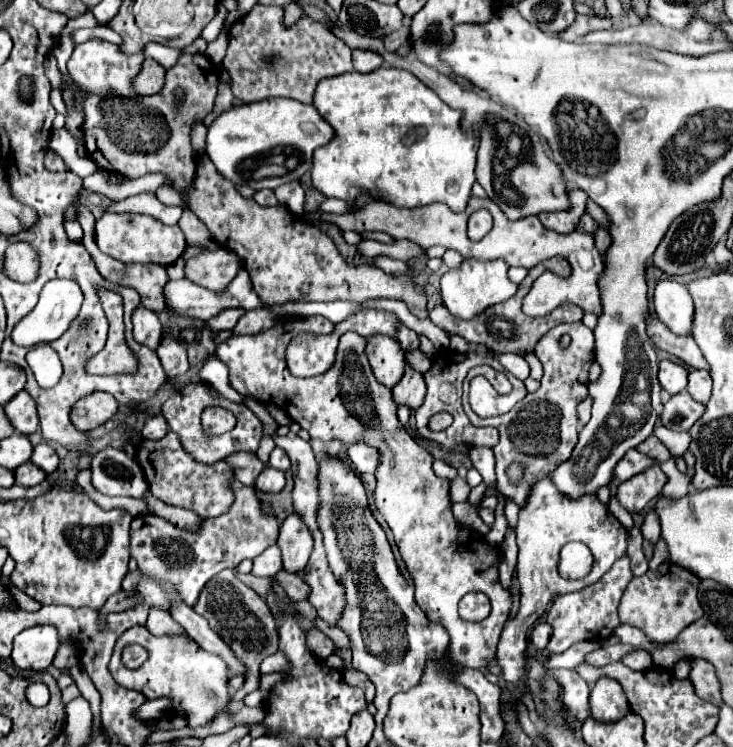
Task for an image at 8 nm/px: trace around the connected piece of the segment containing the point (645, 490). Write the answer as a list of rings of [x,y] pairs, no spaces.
[[[651,466],[645,472],[629,478],[627,482],[621,482],[617,490],[617,498],[621,506],[631,514],[641,512],[661,494],[665,482],[667,476],[663,478],[663,470],[659,466]]]

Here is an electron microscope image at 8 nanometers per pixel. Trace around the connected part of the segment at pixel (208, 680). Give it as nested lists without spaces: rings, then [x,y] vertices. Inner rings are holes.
[[[135,626],[117,640],[109,662],[109,672],[117,680],[117,684],[145,694],[147,700],[155,700],[161,696],[171,698],[173,712],[189,718],[191,728],[207,724],[217,714],[217,708],[229,704],[229,692],[227,692],[229,670],[225,662],[219,656],[201,650],[197,642],[183,636],[153,636],[145,626]],[[127,644],[141,644],[149,650],[147,662],[137,670],[129,670],[121,662],[121,652]]]

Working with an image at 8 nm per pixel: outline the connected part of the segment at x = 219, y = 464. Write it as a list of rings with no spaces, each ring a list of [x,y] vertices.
[[[167,432],[161,440],[141,440],[135,454],[137,462],[147,470],[147,482],[155,496],[171,506],[187,508],[199,514],[201,518],[215,518],[225,514],[233,504],[233,490],[229,482],[233,482],[235,474],[225,460],[217,460],[209,466],[201,466],[201,462],[193,462],[177,434]]]

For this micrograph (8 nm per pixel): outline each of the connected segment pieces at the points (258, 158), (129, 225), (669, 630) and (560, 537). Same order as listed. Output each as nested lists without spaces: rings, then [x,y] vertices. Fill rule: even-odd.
[[[269,98],[223,112],[207,130],[207,156],[233,184],[247,184],[253,190],[275,190],[309,172],[313,166],[313,152],[331,142],[333,136],[333,128],[321,118],[315,106],[293,102],[291,98]],[[291,152],[299,152],[299,156],[295,156],[297,166],[293,166],[293,160],[287,164],[287,170],[271,164],[275,154]]]
[[[105,212],[95,224],[95,234],[97,234],[97,246],[107,256],[121,260],[121,262],[141,262],[141,264],[153,262],[153,264],[169,266],[187,248],[185,236],[183,236],[179,226],[165,226],[163,222],[155,220],[149,214]]]
[[[665,562],[657,570],[653,570],[653,572],[649,570],[647,574],[637,576],[629,582],[629,586],[621,598],[619,618],[625,624],[645,630],[645,634],[655,644],[673,642],[685,626],[689,626],[691,622],[699,620],[701,614],[705,614],[699,604],[699,598],[697,598],[697,586],[699,586],[699,578],[695,574],[691,574],[689,570],[685,570],[673,562]]]
[[[541,480],[535,484],[529,502],[525,504],[525,508],[521,508],[519,512],[519,524],[517,524],[517,546],[519,546],[519,562],[517,562],[517,578],[521,584],[521,606],[515,618],[511,618],[499,638],[497,644],[497,664],[501,668],[501,676],[505,682],[517,684],[525,678],[527,674],[527,646],[529,646],[529,628],[545,614],[547,604],[553,600],[553,594],[567,594],[567,592],[575,592],[581,590],[593,582],[597,582],[611,566],[617,558],[621,558],[627,550],[627,530],[621,526],[621,522],[607,510],[607,506],[603,502],[599,502],[599,498],[595,494],[583,494],[581,498],[569,498],[565,494],[561,494],[553,482],[549,480]],[[569,540],[579,540],[583,544],[589,546],[591,554],[593,554],[593,568],[587,574],[587,578],[579,578],[579,580],[565,580],[561,578],[557,566],[559,566],[559,552],[561,548],[569,542]]]

